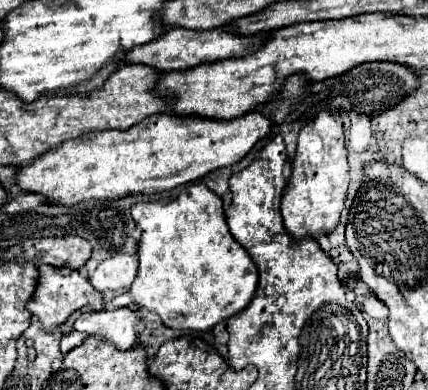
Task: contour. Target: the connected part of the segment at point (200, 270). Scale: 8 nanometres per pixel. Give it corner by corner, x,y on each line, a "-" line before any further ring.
203,182
191,184
171,202
137,202
131,208
131,216
141,228
139,240
139,272
131,288
113,298
113,306
147,308
159,314
161,322
175,330
213,330
219,322
227,322
235,314
243,312
255,296
257,290
257,268
245,248
233,240
221,198
211,192

